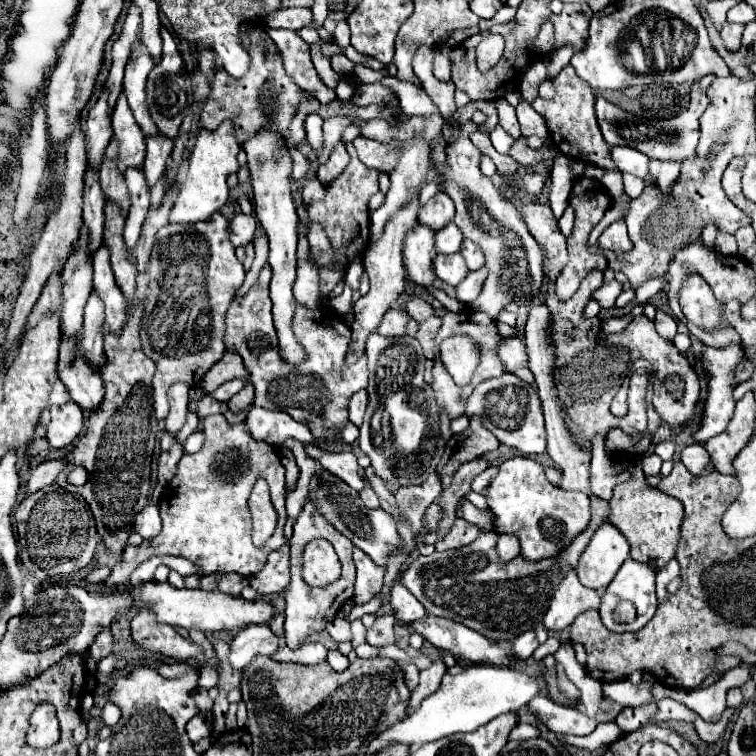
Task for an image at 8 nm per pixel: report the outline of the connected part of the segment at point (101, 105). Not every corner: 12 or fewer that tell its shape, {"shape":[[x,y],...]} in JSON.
{"shape":[[108,90],[86,120],[88,162],[98,168],[112,138]]}

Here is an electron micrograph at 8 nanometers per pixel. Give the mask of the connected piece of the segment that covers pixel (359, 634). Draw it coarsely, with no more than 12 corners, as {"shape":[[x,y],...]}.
{"shape":[[360,620],[352,622],[352,646],[366,642],[366,628]]}

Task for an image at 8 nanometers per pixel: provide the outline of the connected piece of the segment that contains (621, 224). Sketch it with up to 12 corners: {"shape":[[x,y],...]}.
{"shape":[[626,222],[610,224],[598,238],[604,250],[628,252]]}

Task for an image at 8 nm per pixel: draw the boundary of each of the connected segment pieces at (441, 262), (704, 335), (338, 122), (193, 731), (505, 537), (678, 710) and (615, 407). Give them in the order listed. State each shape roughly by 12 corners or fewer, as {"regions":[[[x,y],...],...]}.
{"regions":[[[438,254],[436,276],[458,286],[470,272],[462,254]],[[688,324],[702,344],[724,348],[742,342],[734,328],[708,332]],[[348,118],[324,120],[324,152],[312,168],[326,162],[332,148],[342,140]],[[198,712],[186,732],[196,744],[212,734],[214,718],[210,712]],[[510,534],[498,536],[498,554],[504,562],[520,554],[520,542]],[[671,698],[662,699],[653,721],[694,722],[696,714]],[[628,382],[622,384],[610,404],[610,412],[618,418],[628,414],[626,392]]]}

